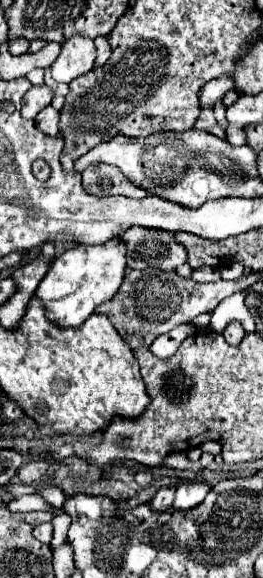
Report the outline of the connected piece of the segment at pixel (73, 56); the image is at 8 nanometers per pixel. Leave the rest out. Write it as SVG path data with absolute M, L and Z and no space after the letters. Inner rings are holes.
M71 36L61 42L61 52L57 60L51 64L53 80L71 82L93 68L95 62L95 44L85 36Z

